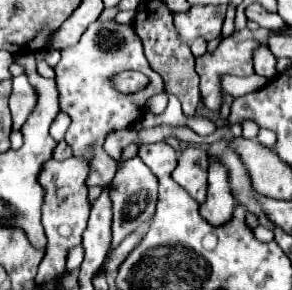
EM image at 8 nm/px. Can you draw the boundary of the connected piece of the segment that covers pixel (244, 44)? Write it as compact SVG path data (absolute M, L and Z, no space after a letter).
M239 29L233 31L233 35L225 37L215 51L207 51L205 55L195 59L195 71L201 77L201 101L209 111L219 111L221 103L223 103L223 89L221 89L221 77L223 75L253 75L253 61L251 61L251 53L257 45L265 45L267 43L267 35L269 29Z

